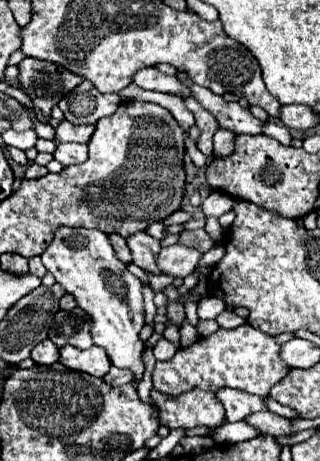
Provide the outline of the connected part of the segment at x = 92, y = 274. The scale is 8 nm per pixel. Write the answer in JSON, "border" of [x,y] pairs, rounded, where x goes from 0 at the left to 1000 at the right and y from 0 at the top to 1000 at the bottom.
{"border":[[[200,492],[175,501],[163,527],[131,549],[131,570],[175,601],[175,610],[238,644],[244,666],[288,688],[281,718],[294,748],[331,757],[356,796],[406,800],[425,826],[438,826],[450,809],[450,744],[431,731],[450,705],[444,614],[431,601],[400,592],[394,575],[363,557],[338,510],[300,497]]]}

